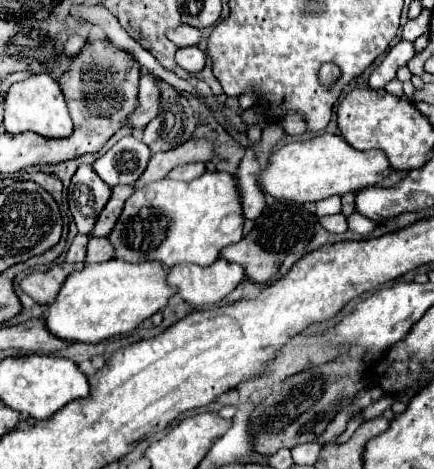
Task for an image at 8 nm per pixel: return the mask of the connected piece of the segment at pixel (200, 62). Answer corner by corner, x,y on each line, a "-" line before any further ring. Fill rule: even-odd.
185,47
185,49
179,49
175,55
177,65
189,73
199,73
205,67
205,59
207,57
199,47

